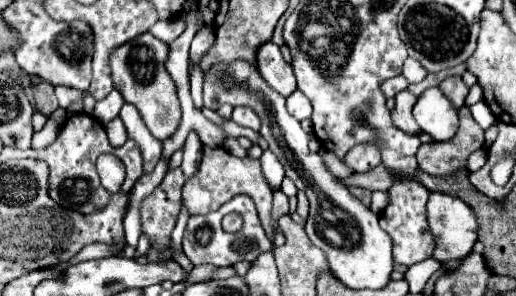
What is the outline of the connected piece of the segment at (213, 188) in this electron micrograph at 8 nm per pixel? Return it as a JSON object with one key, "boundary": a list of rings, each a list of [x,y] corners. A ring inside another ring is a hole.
{"boundary":[[[203,148],[203,160],[199,164],[199,170],[195,176],[191,176],[183,186],[183,204],[189,210],[191,216],[195,214],[209,214],[219,210],[225,202],[229,202],[237,194],[247,194],[253,198],[261,224],[269,238],[273,238],[271,228],[271,202],[273,202],[273,190],[267,184],[265,176],[261,176],[261,164],[255,158],[237,158],[229,154],[225,148]]]}

